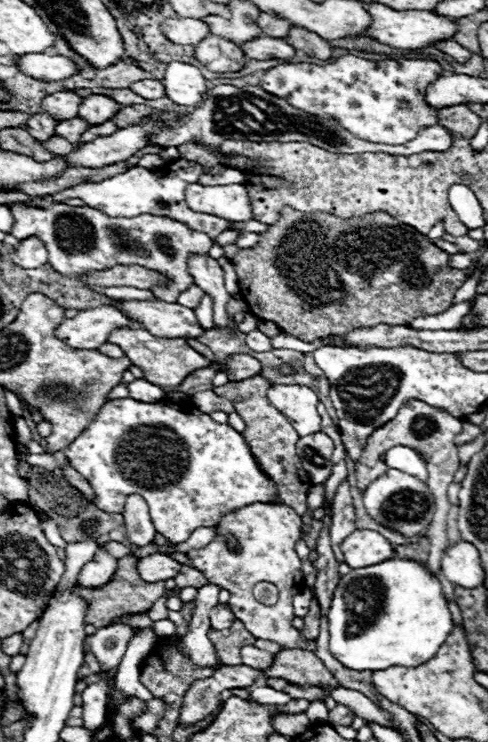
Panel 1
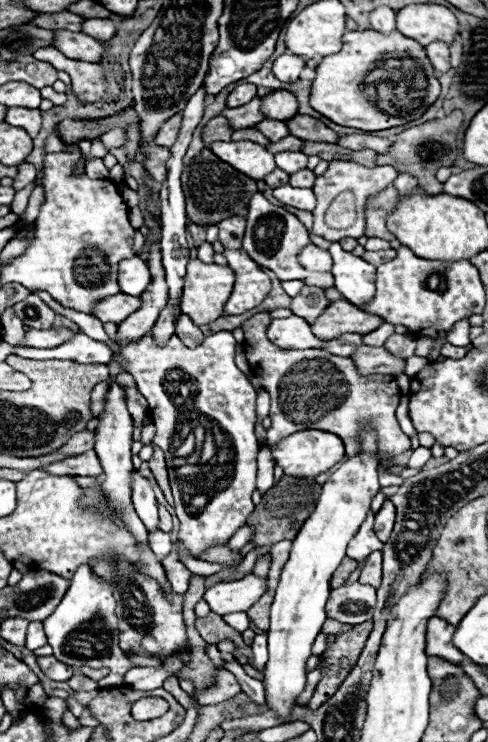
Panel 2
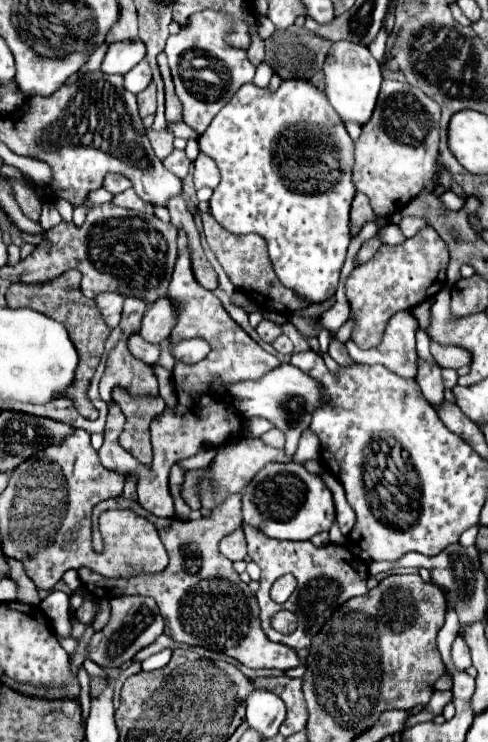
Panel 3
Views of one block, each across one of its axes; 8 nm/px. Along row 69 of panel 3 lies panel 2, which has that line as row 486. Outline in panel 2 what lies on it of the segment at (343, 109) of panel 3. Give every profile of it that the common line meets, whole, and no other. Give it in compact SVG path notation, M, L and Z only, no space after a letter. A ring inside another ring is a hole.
M362 432L360 456L348 458L322 486L322 494L316 502L316 510L304 522L298 536L292 540L290 558L282 568L280 584L274 594L274 604L270 612L268 628L268 652L270 660L264 668L264 692L266 702L280 720L290 720L294 700L304 692L306 686L306 660L312 656L312 644L320 634L326 620L324 606L330 596L330 578L346 556L348 540L356 534L356 528L364 522L370 510L370 502L380 490L378 466L374 458L376 436L372 432Z

